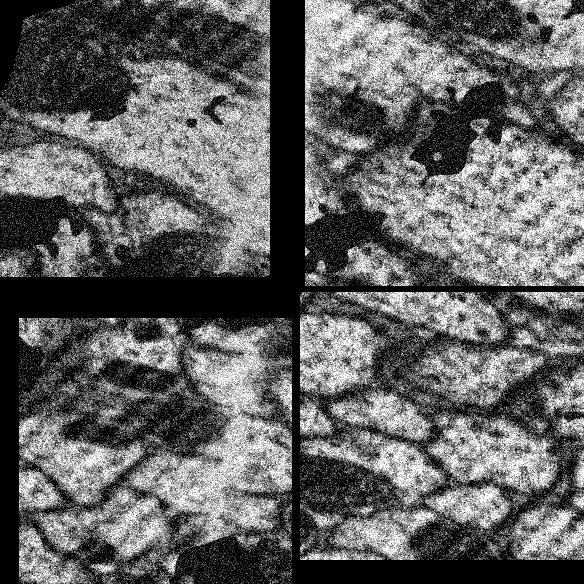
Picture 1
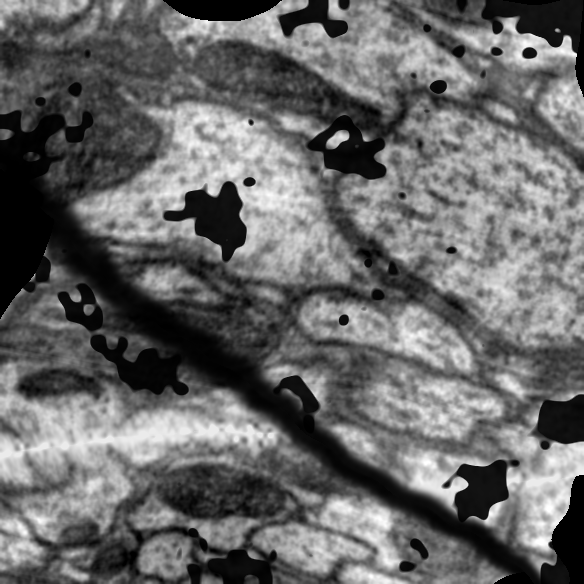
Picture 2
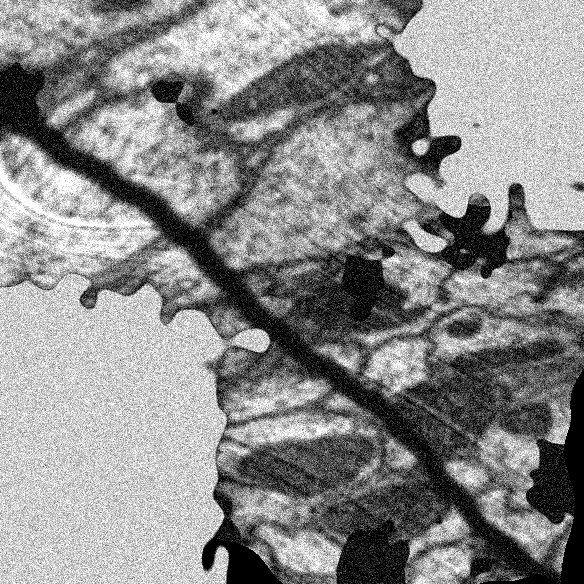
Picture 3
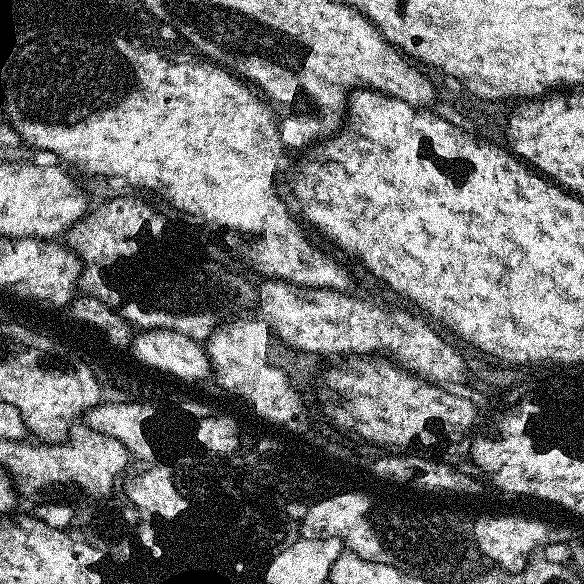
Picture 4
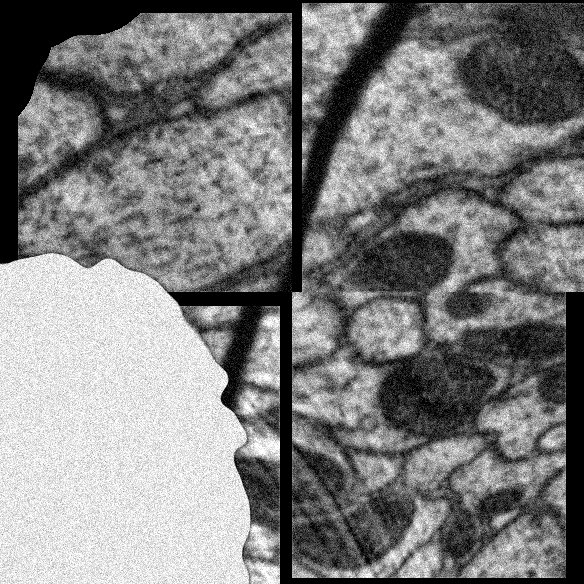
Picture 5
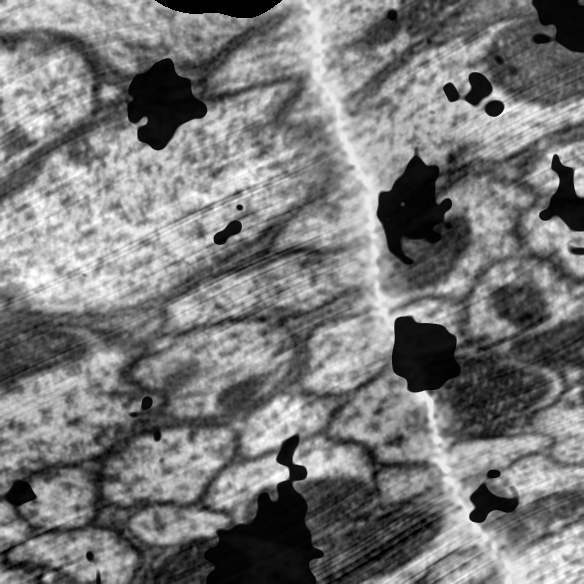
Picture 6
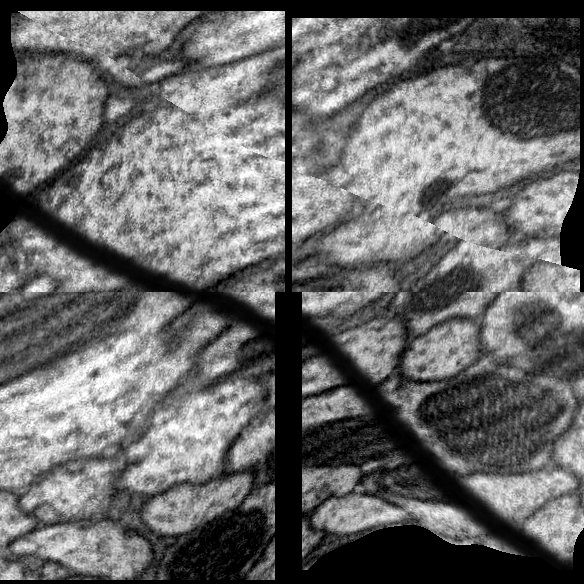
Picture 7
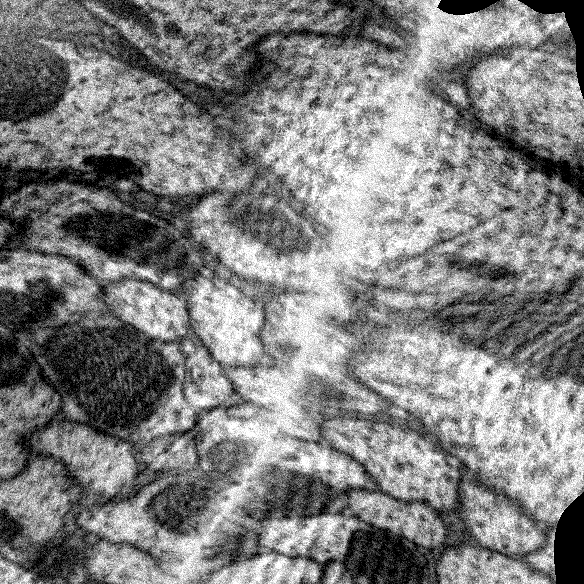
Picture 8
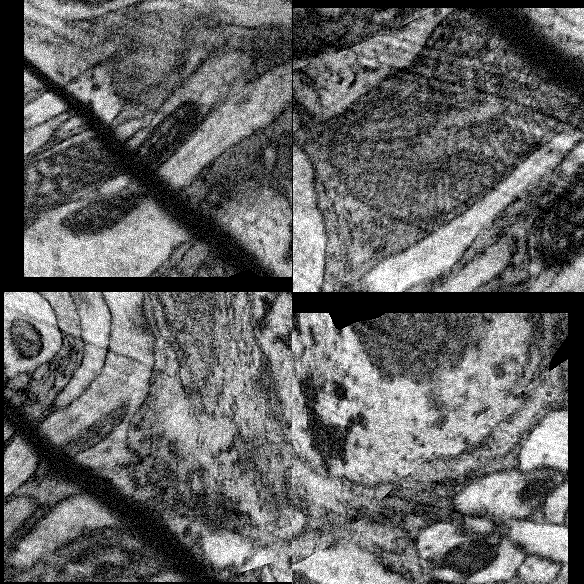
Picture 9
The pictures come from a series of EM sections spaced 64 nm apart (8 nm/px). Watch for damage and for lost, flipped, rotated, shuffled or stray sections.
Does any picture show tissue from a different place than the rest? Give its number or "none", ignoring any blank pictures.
9

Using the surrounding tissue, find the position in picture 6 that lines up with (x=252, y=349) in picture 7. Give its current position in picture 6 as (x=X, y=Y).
(x=238, y=392)

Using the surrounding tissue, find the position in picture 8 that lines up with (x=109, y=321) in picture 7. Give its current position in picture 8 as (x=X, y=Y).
(x=505, y=339)

